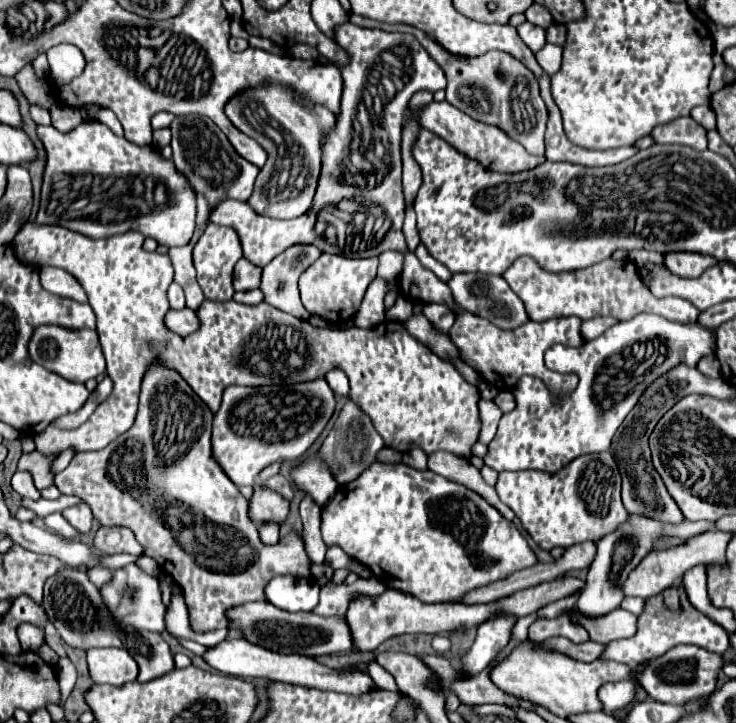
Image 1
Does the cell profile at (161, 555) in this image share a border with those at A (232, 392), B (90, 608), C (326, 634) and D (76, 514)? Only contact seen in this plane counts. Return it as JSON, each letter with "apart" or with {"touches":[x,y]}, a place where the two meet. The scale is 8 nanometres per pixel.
{"A":{"touches":[215,459]},"B":"apart","C":{"touches":[237,607]},"D":{"touches":[90,510]}}

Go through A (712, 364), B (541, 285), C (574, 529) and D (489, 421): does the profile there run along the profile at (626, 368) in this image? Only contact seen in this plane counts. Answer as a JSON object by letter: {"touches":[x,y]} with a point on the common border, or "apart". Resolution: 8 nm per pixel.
{"A":{"touches":[702,356]},"B":{"touches":[658,315]},"C":{"touches":[555,471]},"D":{"touches":[496,428]}}

